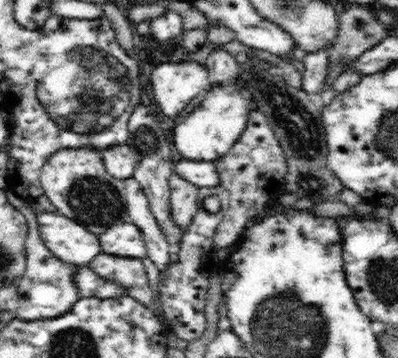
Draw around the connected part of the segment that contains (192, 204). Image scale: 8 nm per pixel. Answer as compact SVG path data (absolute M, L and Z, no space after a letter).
M174 172L169 177L170 186L170 218L176 228L183 231L192 223L199 207L198 188L188 181L178 178Z

